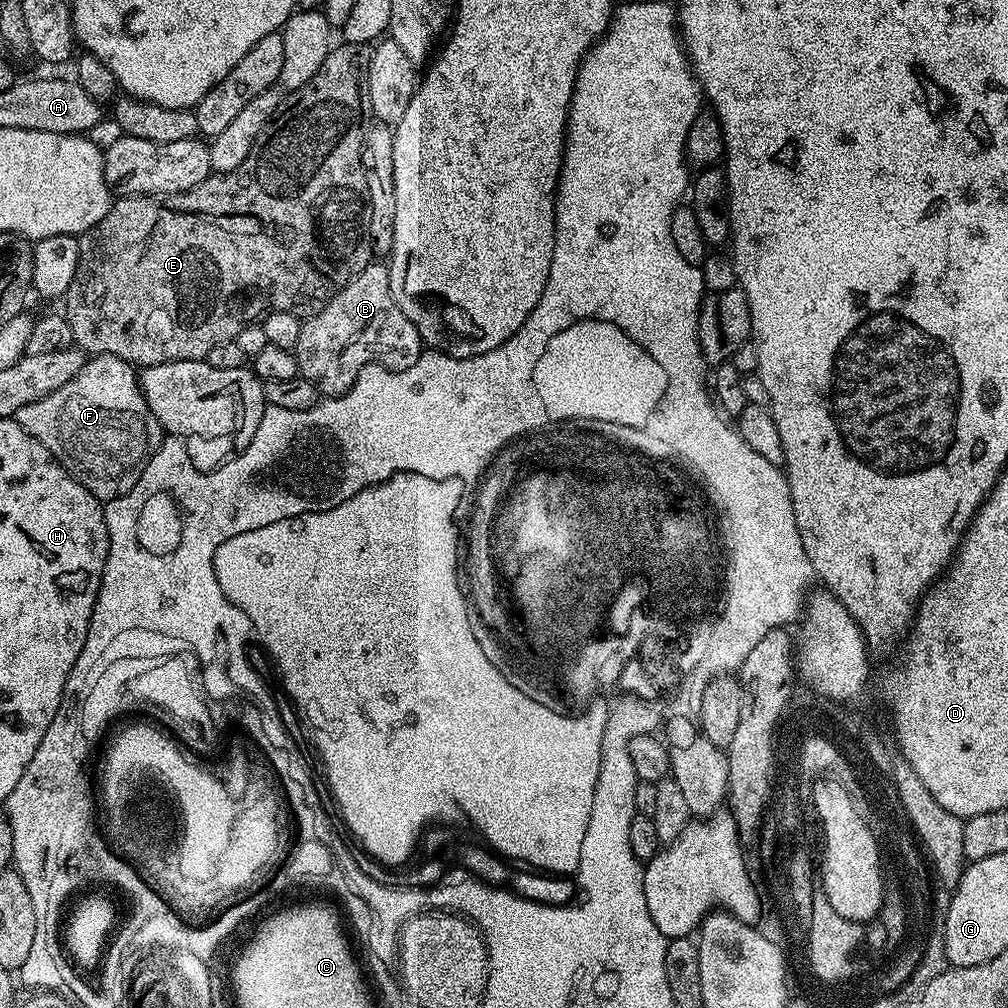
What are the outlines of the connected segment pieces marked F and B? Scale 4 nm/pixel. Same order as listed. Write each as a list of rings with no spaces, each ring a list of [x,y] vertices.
[[[92,356],[85,359],[82,370],[78,370],[78,374],[74,374],[74,378],[70,378],[70,382],[66,382],[66,386],[54,390],[54,394],[46,394],[46,398],[42,398],[38,402],[30,402],[30,406],[22,406],[22,410],[16,412],[14,419],[22,426],[22,430],[26,430],[26,434],[38,438],[38,442],[42,442],[42,446],[46,446],[46,450],[50,450],[50,454],[54,454],[58,463],[70,475],[75,476],[78,482],[82,482],[82,486],[86,486],[86,490],[90,490],[102,502],[125,496],[132,489],[134,482],[138,482],[138,478],[142,478],[142,470],[146,470],[150,458],[160,449],[160,444],[166,435],[164,427],[160,425],[158,418],[154,418],[154,414],[142,394],[137,369],[117,356]]]
[[[384,262],[367,264],[361,272],[350,281],[341,292],[334,294],[322,310],[307,317],[302,323],[302,334],[298,338],[298,346],[294,350],[296,361],[300,367],[300,375],[307,380],[325,397],[341,396],[358,378],[358,370],[367,364],[380,364],[391,368],[393,372],[406,370],[418,362],[422,351],[422,341],[414,322],[402,314],[398,302],[390,294],[390,274],[388,265]]]

